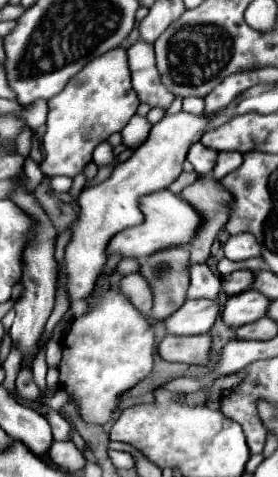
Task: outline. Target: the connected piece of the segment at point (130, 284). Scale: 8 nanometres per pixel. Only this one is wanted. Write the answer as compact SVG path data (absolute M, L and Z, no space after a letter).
M135 272L135 274L121 278L119 290L131 300L131 304L143 316L151 314L151 288L147 288L147 282L143 280L143 276L137 276L137 272Z

